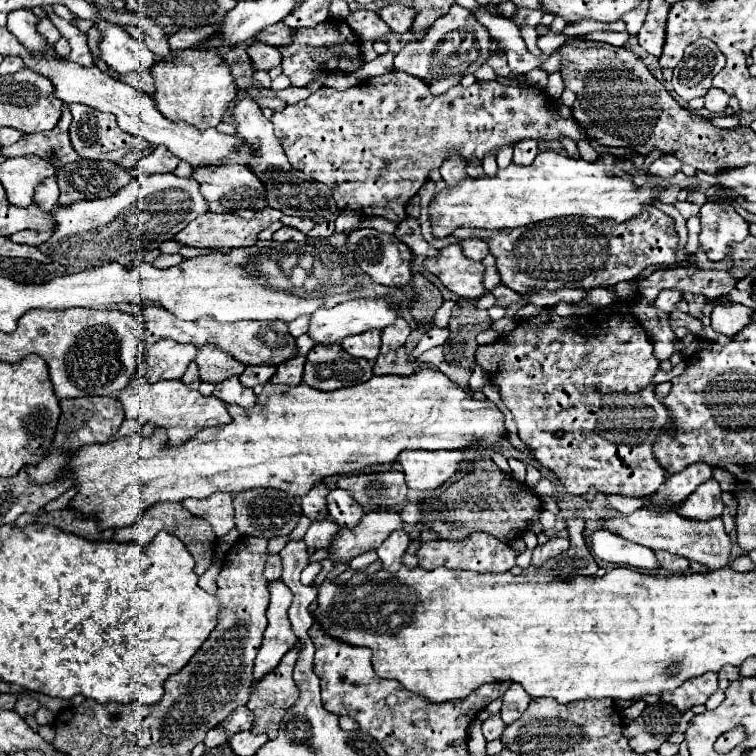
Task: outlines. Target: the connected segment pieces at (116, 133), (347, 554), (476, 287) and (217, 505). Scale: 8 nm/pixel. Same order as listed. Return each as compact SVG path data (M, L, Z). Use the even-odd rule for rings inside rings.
M72 105L72 125L70 125L70 143L74 151L84 157L84 159L94 159L94 161L114 161L118 163L126 153L132 149L146 149L148 143L144 143L140 137L124 133L116 125L116 117L112 113L100 113L96 109L84 107L84 105Z
M372 511L354 529L342 529L328 547L332 561L348 563L360 553L378 549L380 543L392 533L404 527L404 521L396 511Z
M458 243L440 249L438 257L424 261L424 267L432 275L436 275L446 289L450 289L454 295L462 299L474 301L484 291L482 287L484 265L472 259L466 259Z
M214 493L208 499L186 499L182 505L196 517L206 519L216 537L226 535L234 527L234 507L230 493Z

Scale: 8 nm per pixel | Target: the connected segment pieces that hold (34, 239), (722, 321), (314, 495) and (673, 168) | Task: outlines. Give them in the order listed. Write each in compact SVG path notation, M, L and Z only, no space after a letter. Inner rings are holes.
M26 229L16 235L10 235L10 239L20 245L38 245L38 243L44 243L50 235L52 235L52 231L28 231Z
M718 305L714 311L712 311L712 327L714 331L722 333L722 335L736 335L740 329L744 329L750 319L752 319L754 311L744 307L744 305Z
M318 483L312 487L304 497L302 497L302 511L310 521L324 521L328 517L326 509L326 497L328 497L328 487L324 483Z
M664 155L648 167L650 175L660 175L660 177L674 177L680 169L682 169L682 163L674 155Z

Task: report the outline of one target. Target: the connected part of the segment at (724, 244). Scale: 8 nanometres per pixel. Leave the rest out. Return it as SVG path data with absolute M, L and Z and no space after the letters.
M706 201L700 209L700 245L710 261L722 261L730 251L728 243L744 241L748 237L750 223L742 219L732 205Z

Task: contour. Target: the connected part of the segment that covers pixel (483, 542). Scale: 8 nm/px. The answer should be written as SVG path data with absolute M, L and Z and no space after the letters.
M482 531L472 533L460 541L430 541L424 543L418 551L420 567L426 567L426 571L436 567L448 567L448 569L468 569L476 573L500 573L500 571L510 571L516 565L516 557L518 553L508 543Z

